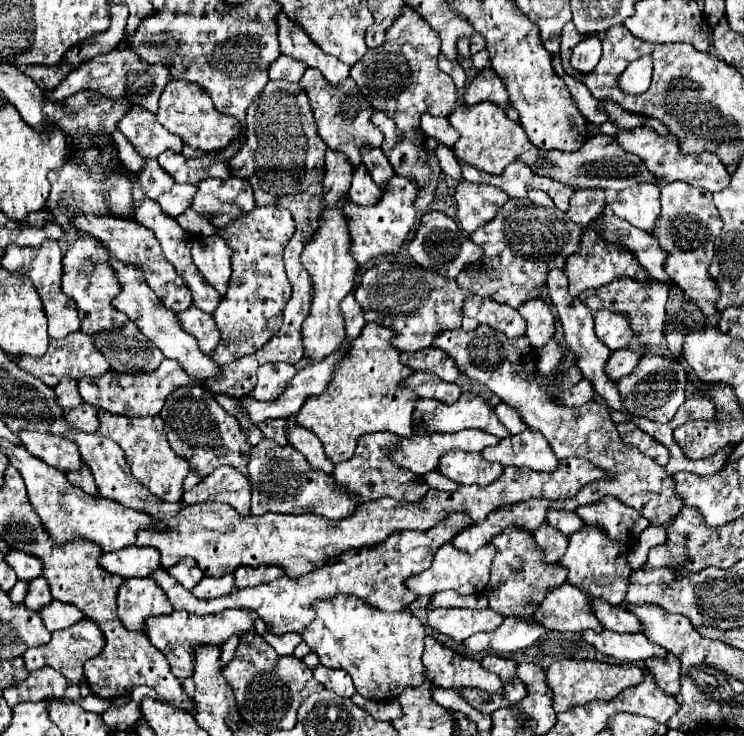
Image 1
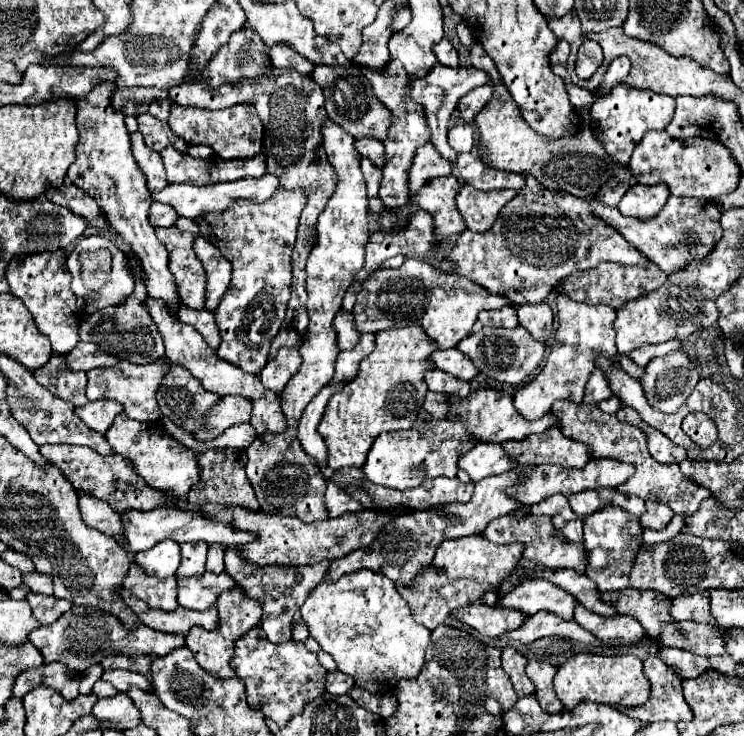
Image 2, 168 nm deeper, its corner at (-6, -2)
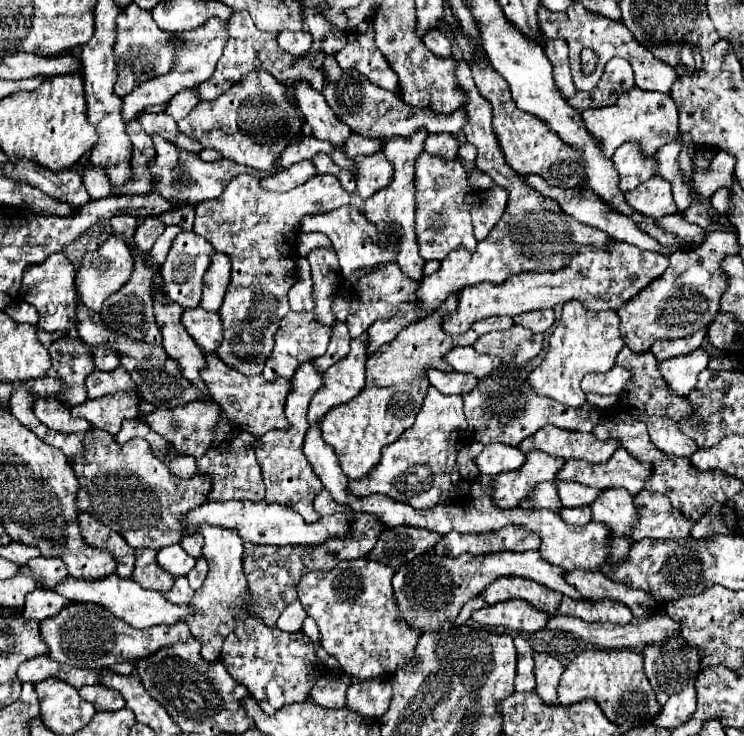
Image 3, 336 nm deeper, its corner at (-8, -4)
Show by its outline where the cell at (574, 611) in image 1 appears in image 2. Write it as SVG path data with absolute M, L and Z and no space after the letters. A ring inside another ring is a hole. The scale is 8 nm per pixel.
M540 577L520 583L508 595L504 595L500 603L502 607L522 611L524 615L534 615L538 611L552 611L568 621L574 619L574 609L576 605L580 605L574 595Z

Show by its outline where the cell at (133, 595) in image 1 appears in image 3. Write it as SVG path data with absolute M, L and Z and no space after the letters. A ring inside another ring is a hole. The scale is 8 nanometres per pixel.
M138 549L136 551L136 567L132 579L140 583L144 589L154 591L170 591L174 585L174 579L164 569L158 569L158 563L154 561L154 555L158 549Z

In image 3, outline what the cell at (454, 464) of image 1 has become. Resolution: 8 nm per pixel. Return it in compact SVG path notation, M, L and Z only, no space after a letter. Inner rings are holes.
M502 443L486 445L476 457L476 465L482 475L498 475L504 471L514 471L526 461L526 455L518 447L508 447Z

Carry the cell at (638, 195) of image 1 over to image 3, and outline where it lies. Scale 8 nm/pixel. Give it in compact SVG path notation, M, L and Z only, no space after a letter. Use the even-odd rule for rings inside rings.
M652 177L650 181L644 181L638 185L638 189L632 189L628 193L628 203L640 211L646 217L652 219L662 219L670 213L678 213L674 199L672 199L672 189L670 183L664 181L662 177Z

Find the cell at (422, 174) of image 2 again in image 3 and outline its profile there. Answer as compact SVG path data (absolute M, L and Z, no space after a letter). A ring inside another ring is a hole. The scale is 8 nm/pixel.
M432 133L426 137L426 143L424 143L424 149L430 153L430 155L440 155L444 159L454 159L458 155L458 139L448 135L448 133Z

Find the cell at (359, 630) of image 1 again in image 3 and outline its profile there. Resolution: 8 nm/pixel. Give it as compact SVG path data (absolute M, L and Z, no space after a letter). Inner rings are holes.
M354 559L342 561L330 571L310 571L298 581L298 599L302 601L304 611L316 621L320 631L322 647L358 681L376 679L376 677L392 677L394 671L414 657L416 641L420 633L408 625L404 625L398 617L398 605L394 601L392 591L394 569L370 559Z

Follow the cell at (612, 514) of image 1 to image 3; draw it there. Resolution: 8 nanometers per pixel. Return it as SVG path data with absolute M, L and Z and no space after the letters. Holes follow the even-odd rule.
M556 481L556 489L558 489L558 497L562 501L562 507L582 507L582 505L590 505L600 489L576 483L576 481Z

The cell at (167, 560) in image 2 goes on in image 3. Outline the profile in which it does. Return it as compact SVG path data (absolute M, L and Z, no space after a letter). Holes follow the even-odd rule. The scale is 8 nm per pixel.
M170 545L170 547L162 547L158 551L158 565L172 573L174 577L180 577L180 575L186 575L194 565L196 565L196 559L190 557L180 545Z

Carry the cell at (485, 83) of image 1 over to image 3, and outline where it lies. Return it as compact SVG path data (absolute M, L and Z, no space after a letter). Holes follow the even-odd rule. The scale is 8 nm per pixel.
M332 55L326 57L326 61L324 61L324 79L326 79L326 83L324 83L322 95L326 97L328 105L332 107L332 111L336 113L336 117L340 121L344 121L354 133L358 133L362 137L372 137L372 139L390 139L394 135L410 137L422 129L426 129L428 133L456 135L462 131L462 127L466 125L466 119L468 119L464 109L458 109L450 115L440 115L440 113L434 113L432 109L410 107L396 93L378 89L374 83L370 83L358 71L342 69Z

